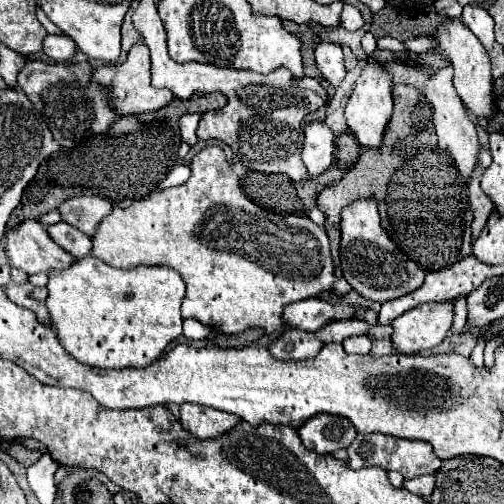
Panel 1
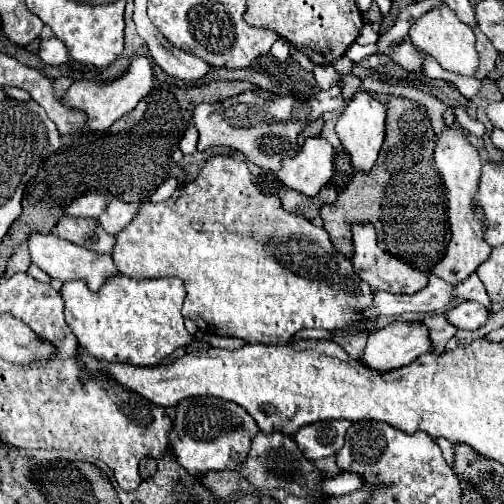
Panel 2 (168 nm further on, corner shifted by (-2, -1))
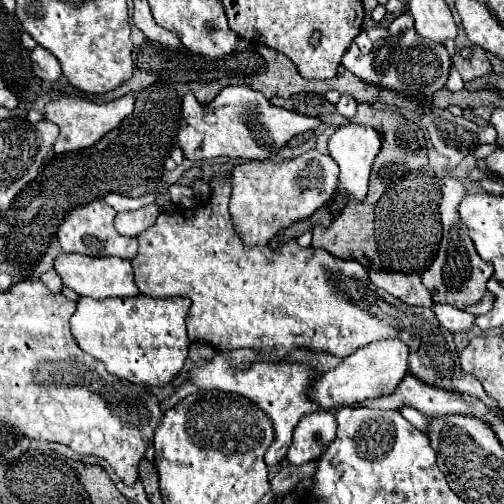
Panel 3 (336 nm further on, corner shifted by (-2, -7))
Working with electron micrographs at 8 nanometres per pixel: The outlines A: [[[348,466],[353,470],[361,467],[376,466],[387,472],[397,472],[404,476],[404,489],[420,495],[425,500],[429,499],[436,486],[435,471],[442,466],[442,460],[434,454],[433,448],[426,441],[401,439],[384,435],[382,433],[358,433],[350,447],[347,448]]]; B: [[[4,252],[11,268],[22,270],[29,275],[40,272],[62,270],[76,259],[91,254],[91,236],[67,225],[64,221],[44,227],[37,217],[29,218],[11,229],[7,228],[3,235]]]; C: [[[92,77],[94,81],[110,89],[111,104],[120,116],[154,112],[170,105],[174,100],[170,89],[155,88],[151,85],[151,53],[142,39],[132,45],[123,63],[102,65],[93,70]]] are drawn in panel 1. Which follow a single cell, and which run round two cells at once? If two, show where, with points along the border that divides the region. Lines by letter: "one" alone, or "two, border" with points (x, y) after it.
A: two, border (434, 473), (421, 474), (404, 479)
B: two, border (45, 227), (47, 234), (76, 258)
C: one

